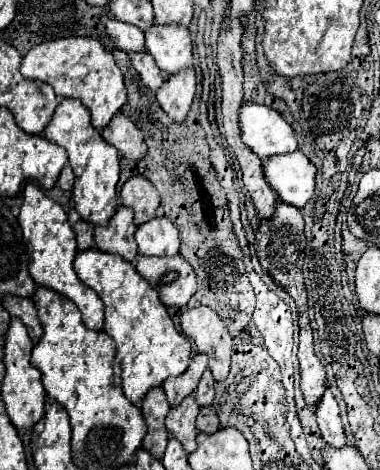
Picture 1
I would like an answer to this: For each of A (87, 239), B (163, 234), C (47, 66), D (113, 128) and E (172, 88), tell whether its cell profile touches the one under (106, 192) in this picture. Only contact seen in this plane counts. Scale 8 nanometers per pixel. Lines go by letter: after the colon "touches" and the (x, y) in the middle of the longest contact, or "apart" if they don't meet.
A: touches (87, 222)
B: apart
C: touches (86, 109)
D: touches (110, 143)
E: apart

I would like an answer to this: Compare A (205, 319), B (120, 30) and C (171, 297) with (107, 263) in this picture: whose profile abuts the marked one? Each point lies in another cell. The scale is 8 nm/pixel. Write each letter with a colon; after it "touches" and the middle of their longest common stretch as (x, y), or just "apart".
A: touches (187, 337)
B: apart
C: touches (151, 286)

